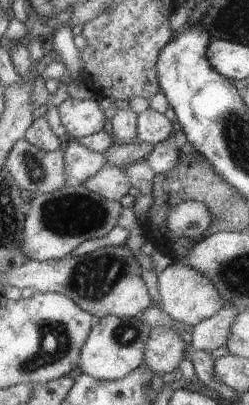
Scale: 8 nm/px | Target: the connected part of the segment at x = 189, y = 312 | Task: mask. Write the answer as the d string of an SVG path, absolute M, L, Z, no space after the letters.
M175 260L158 276L158 288L161 297L161 308L172 319L194 327L202 320L213 316L218 310L227 306L219 289L199 271L188 267L187 263Z

